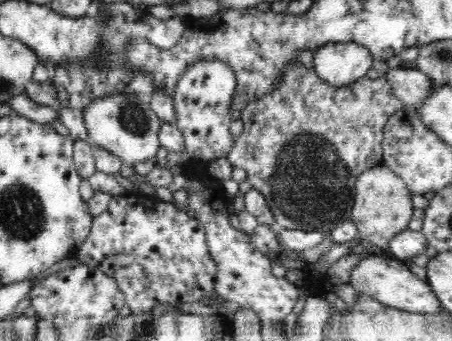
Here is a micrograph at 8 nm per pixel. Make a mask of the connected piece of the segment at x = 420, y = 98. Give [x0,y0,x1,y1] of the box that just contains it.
[384,65,435,109]

